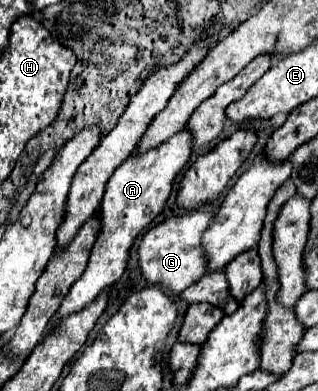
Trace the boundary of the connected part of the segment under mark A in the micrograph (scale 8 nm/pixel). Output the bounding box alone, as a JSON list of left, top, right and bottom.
[57,127,193,319]

